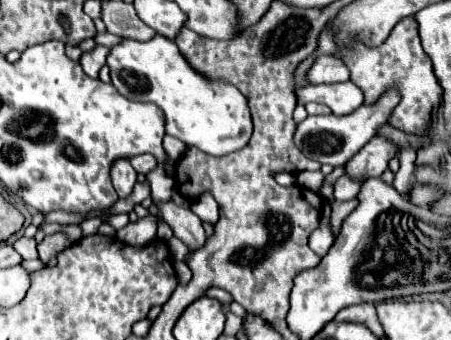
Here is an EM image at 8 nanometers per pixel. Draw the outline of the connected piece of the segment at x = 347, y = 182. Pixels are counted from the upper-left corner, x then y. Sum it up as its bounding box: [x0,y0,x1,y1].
[334,176,360,202]

